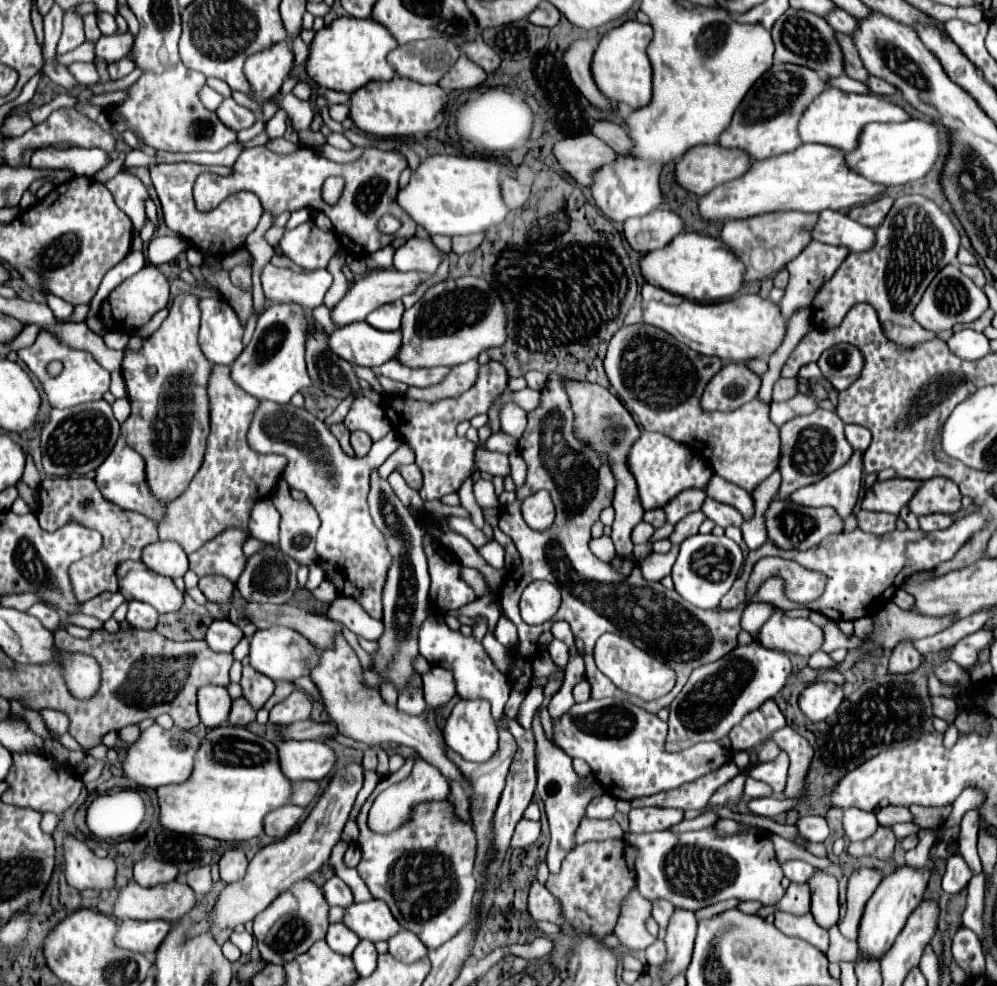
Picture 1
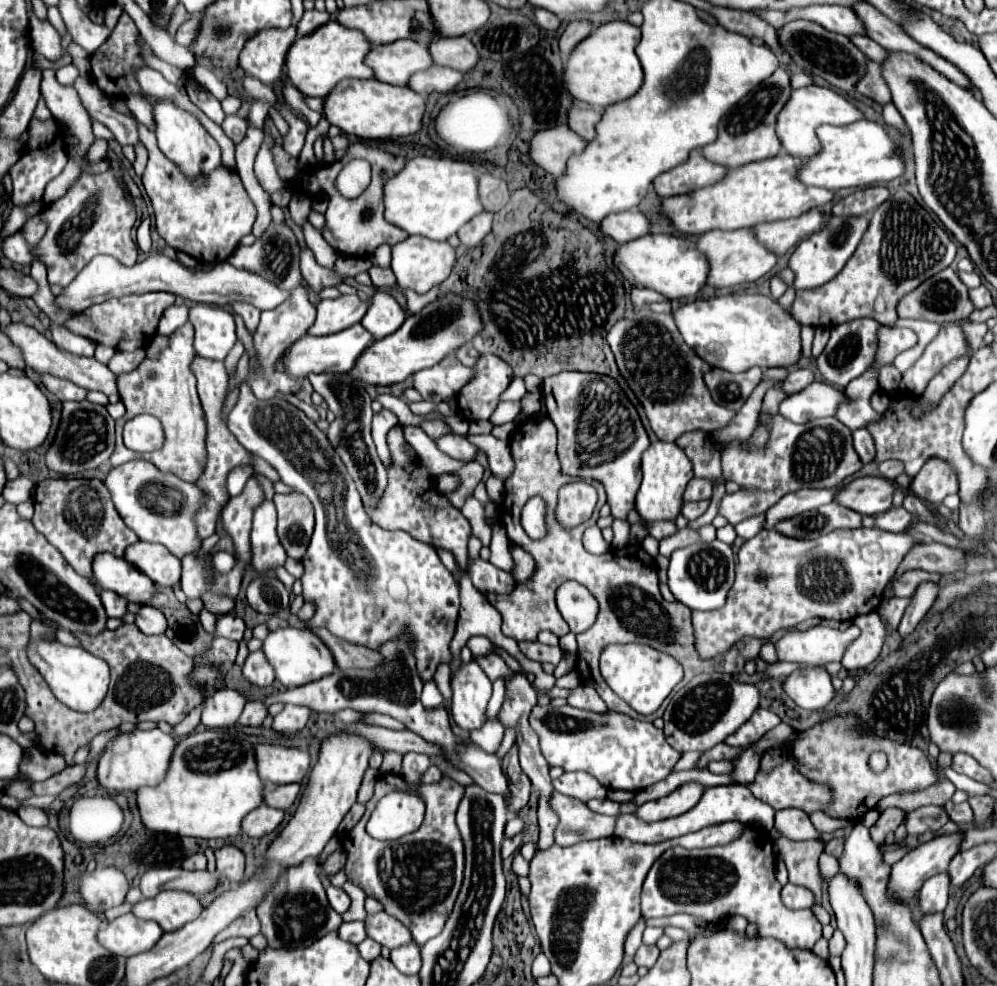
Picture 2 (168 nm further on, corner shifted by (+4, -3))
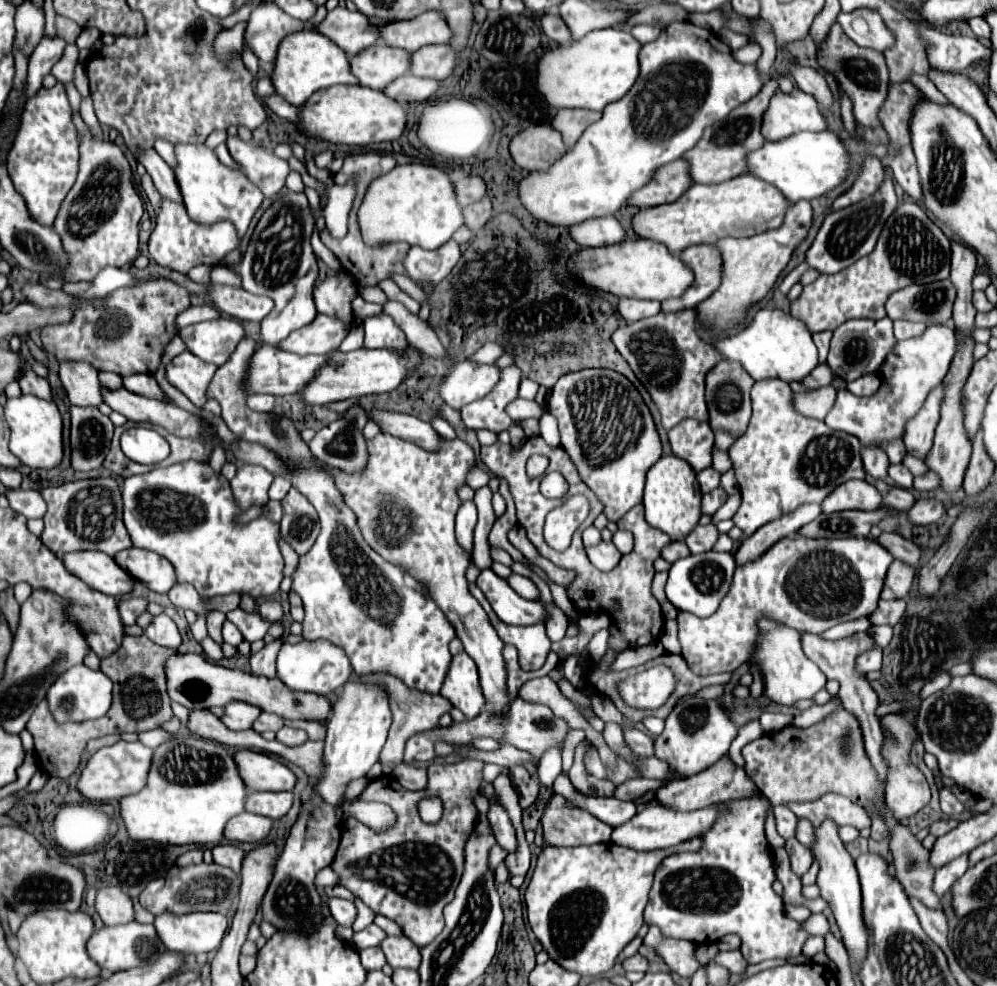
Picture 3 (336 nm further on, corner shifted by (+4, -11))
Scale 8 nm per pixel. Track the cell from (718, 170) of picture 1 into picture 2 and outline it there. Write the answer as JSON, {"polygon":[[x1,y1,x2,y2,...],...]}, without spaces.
{"polygon":[[693,150,687,162,655,178,653,186,661,198,681,196,681,194,689,194,705,186,713,186,715,182,725,178,727,172,729,172,727,166,709,162,707,158,703,158,699,150]]}

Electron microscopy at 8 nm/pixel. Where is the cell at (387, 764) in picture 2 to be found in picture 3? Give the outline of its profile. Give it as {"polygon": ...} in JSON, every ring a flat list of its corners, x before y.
{"polygon":[[367,674,367,676,355,676,357,680,381,680,387,684,387,692,389,692,389,698,391,698,391,712,393,712,393,724,391,724,391,730,389,730,389,738,381,750,381,762,383,764,399,764,403,760,403,746,405,742,413,736,413,732,425,732,425,730,431,730,437,726,439,718,449,712,453,706,447,698,443,698,441,694,423,694,423,692,417,692,417,690,409,690,397,676,393,674]]}

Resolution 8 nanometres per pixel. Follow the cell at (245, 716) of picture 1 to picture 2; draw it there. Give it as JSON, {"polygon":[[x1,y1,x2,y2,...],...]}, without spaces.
{"polygon":[[255,700,255,702,247,702,241,716,239,716,239,726,261,726,263,718,267,716,267,706,261,702,261,700]]}

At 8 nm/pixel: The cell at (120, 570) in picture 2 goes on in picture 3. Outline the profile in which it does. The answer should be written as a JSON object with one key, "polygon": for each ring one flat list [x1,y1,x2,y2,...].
{"polygon":[[81,550,79,554,63,554,61,562,67,564,71,574,77,574,87,586,103,594,117,598,129,594,133,588,133,578,107,554]]}

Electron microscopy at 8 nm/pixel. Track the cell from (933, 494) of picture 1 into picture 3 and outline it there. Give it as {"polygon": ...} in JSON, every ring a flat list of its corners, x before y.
{"polygon":[[955,332,955,338,957,338,957,352,955,352,951,368,943,380,945,396,943,396,943,406,941,406,941,420,937,424,937,430,935,430,935,444,933,444,927,460,925,460,929,470,933,470,941,476,941,480,943,480,941,488,945,488,947,492,953,492,961,486,969,458,971,458,971,442,967,438,967,432,963,430,963,386,965,386,965,382,971,374,971,366,975,362,973,360,975,340,961,336,957,332]]}

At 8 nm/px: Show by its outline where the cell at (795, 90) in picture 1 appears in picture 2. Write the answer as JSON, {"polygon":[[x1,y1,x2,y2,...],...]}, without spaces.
{"polygon":[[777,68,767,80,763,80,745,98,741,98,741,102,733,106,727,116,721,118,719,136,713,144,707,144,703,148,703,156,727,168,735,168,735,166,743,166,749,162,777,156,781,152,781,142,779,142,779,136,775,134,775,122,777,122,779,110,783,110,791,92,793,92,791,74,785,68]]}

